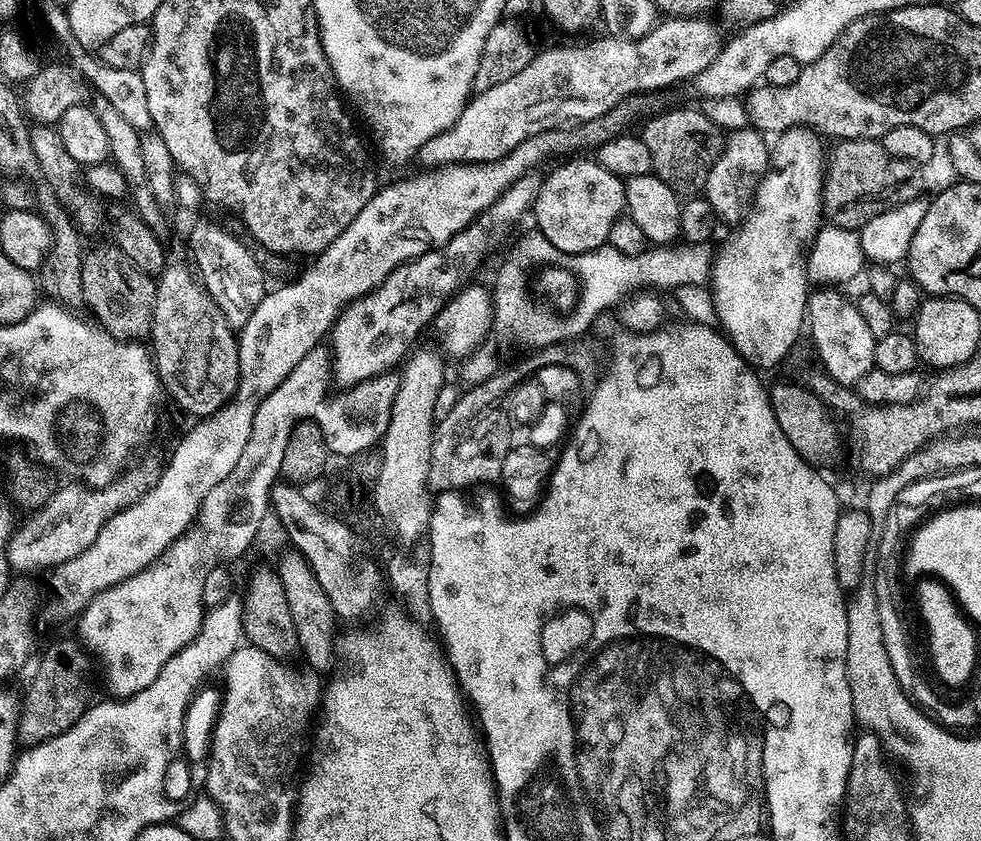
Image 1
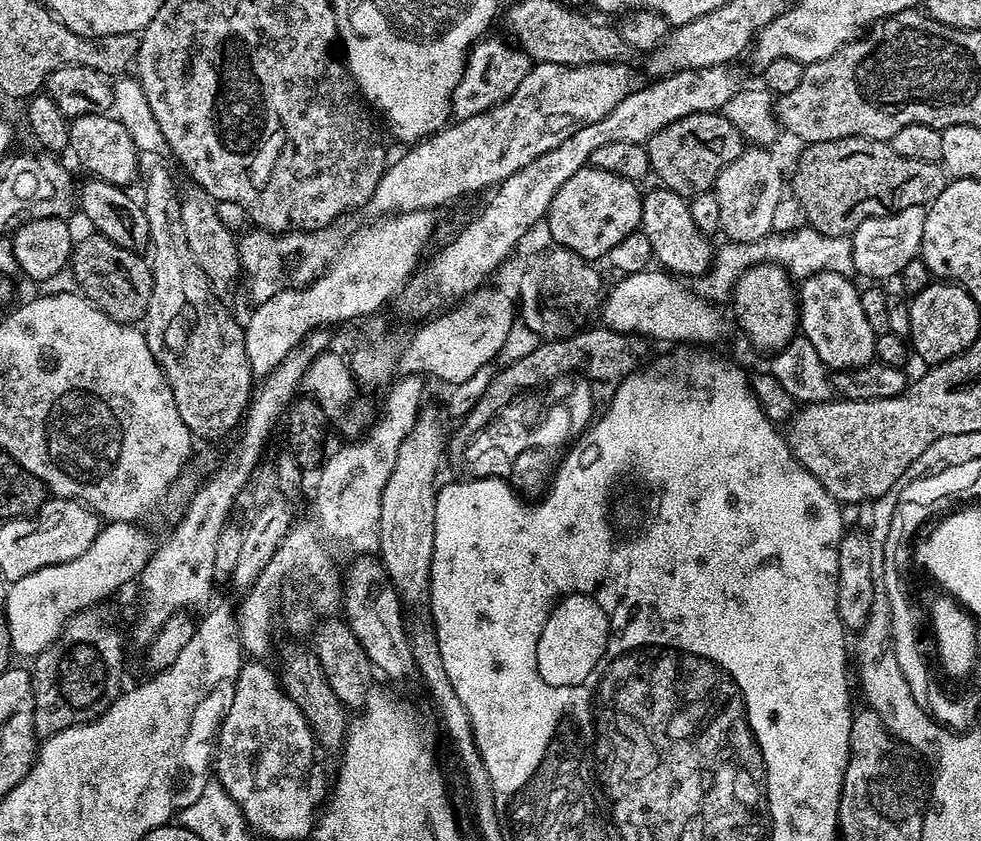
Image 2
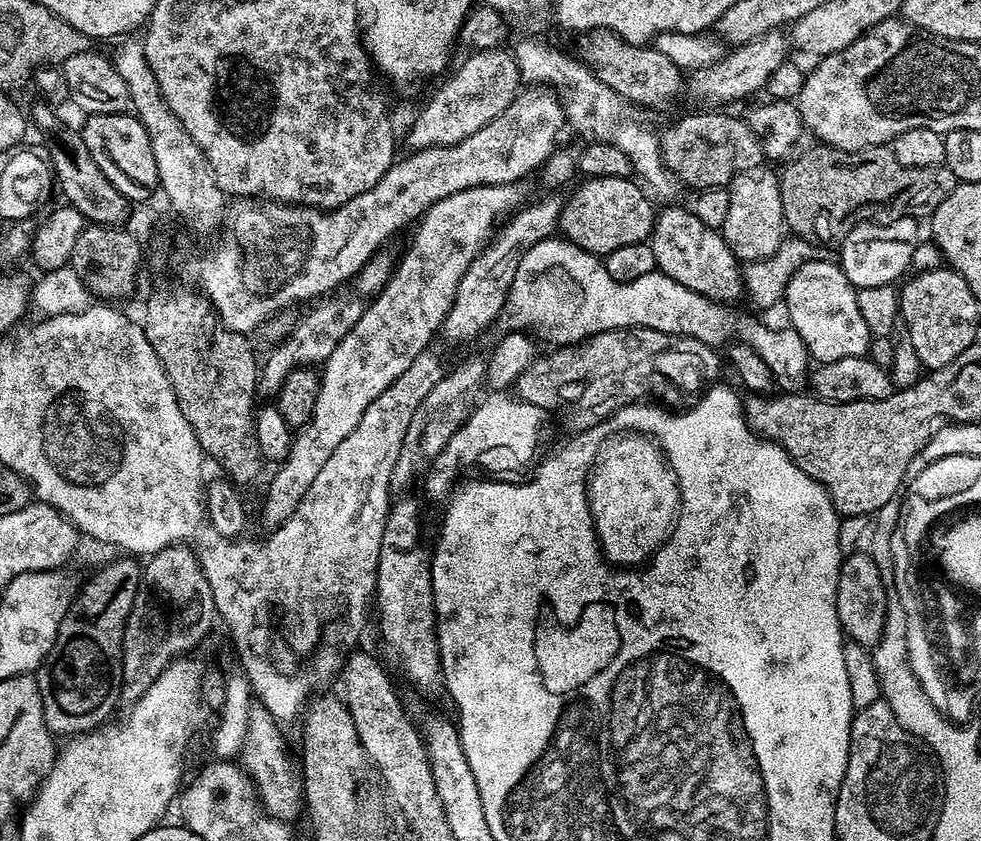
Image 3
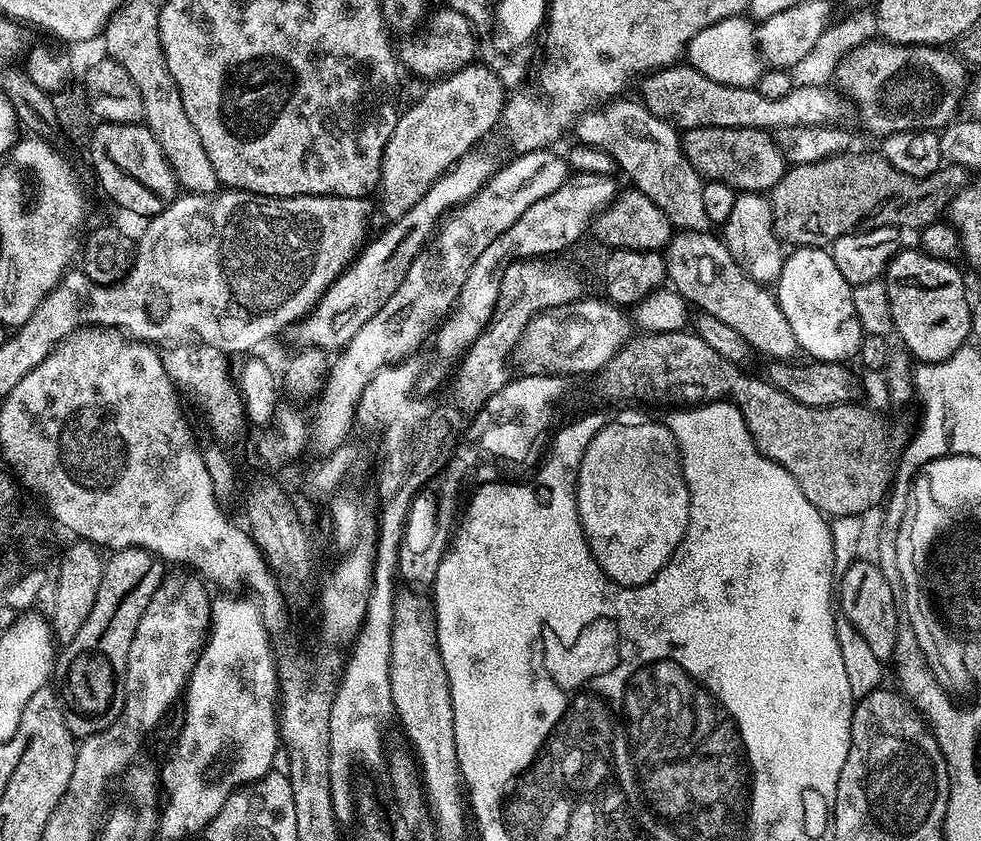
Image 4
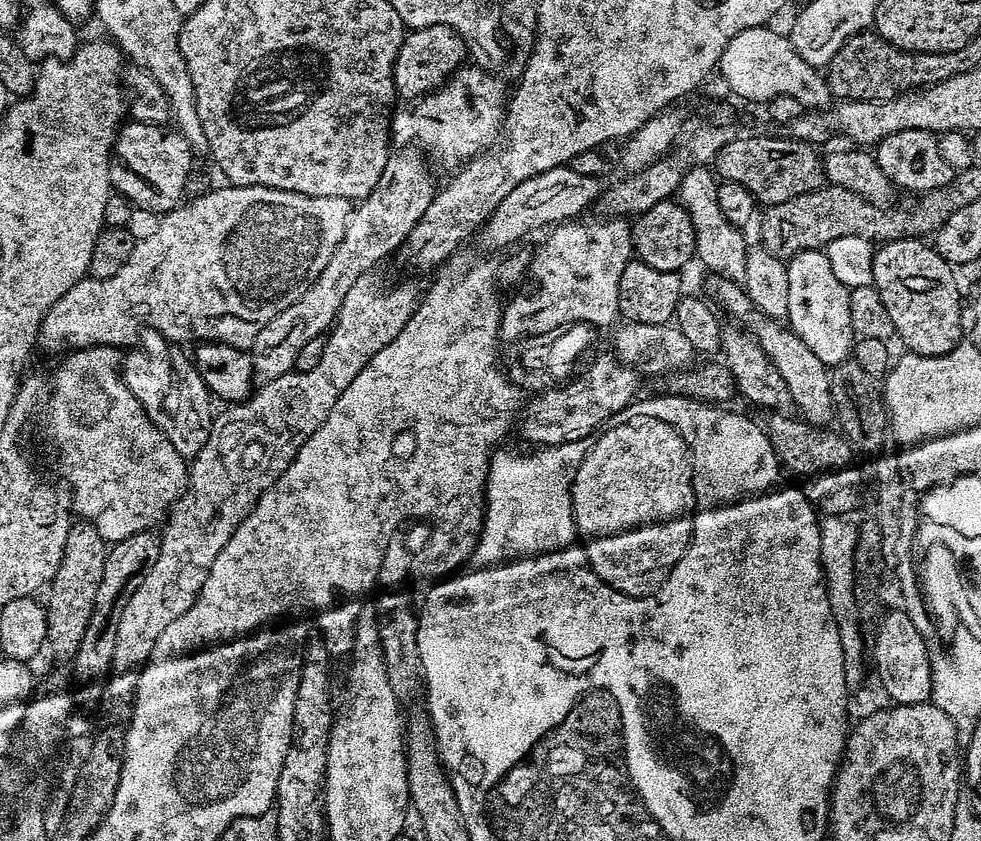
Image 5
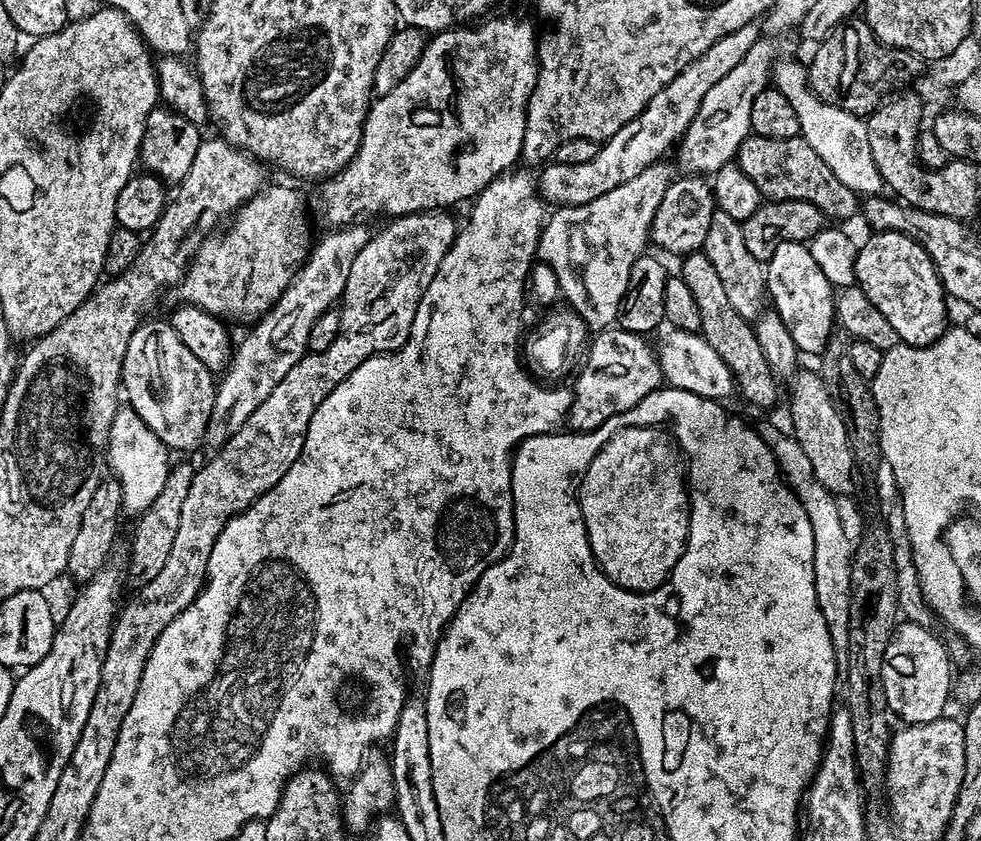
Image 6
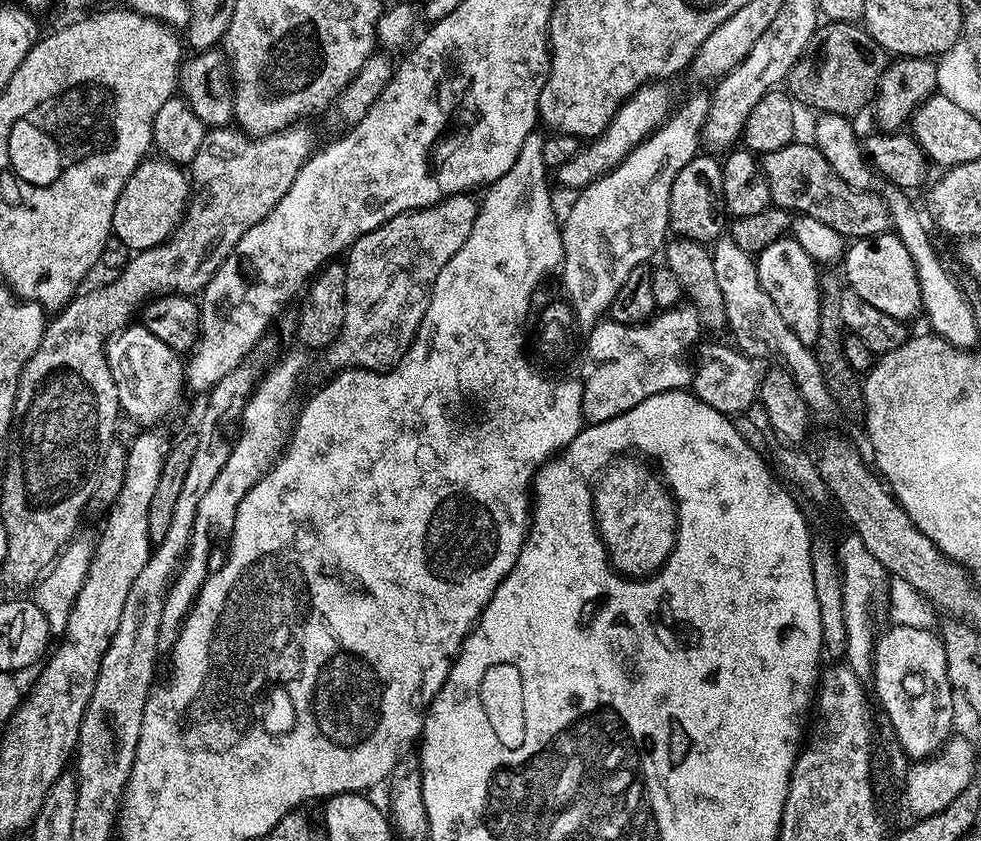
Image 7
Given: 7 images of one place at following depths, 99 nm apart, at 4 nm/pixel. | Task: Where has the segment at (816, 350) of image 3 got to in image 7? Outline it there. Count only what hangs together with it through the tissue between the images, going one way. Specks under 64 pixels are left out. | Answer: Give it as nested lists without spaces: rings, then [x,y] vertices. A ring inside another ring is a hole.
[[[781,238],[770,242],[755,257],[758,282],[762,282],[762,290],[770,294],[770,302],[778,306],[778,314],[798,334],[802,343],[812,346],[818,338],[818,298],[820,297],[820,278],[816,261],[798,246],[795,238]]]

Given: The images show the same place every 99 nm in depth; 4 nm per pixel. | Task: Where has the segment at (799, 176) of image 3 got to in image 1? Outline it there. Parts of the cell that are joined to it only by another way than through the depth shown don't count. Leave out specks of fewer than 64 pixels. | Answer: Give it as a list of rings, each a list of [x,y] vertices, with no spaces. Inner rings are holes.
[[[840,140],[837,145],[827,157],[824,173],[824,216],[827,223],[859,230],[866,222],[870,222],[870,218],[878,218],[878,214],[902,202],[921,199],[925,171],[919,165],[886,154],[879,140]]]

